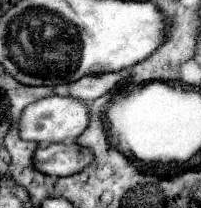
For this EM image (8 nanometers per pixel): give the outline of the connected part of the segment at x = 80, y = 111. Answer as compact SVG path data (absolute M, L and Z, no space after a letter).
M45 97L33 105L29 105L23 115L21 115L21 139L25 141L35 141L41 145L49 145L49 143L71 143L75 141L81 131L85 131L89 125L89 109L81 99L75 97Z

